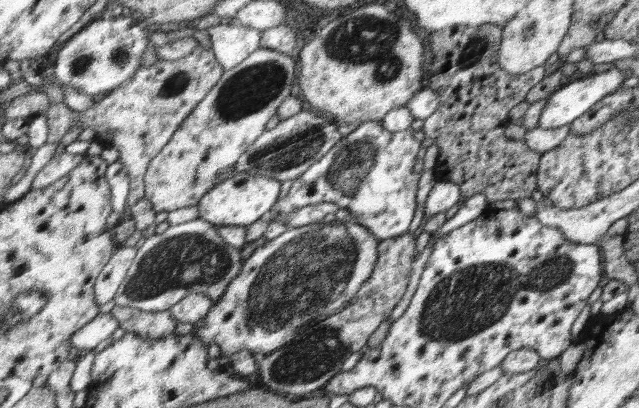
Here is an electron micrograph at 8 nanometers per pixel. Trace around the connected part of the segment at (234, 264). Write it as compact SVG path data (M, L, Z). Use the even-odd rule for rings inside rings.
M197 217L147 237L137 249L133 264L112 300L114 306L145 312L167 310L185 296L197 292L203 292L215 303L225 294L229 282L241 274L243 262L239 250L221 238L213 223Z

